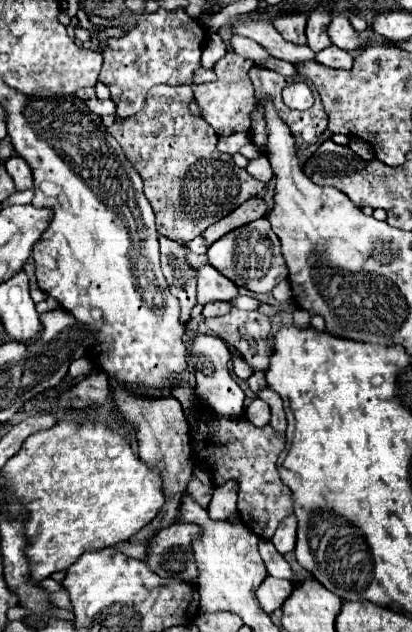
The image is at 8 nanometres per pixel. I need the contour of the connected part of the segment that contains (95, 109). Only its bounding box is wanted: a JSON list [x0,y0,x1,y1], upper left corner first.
[87,98,115,116]

